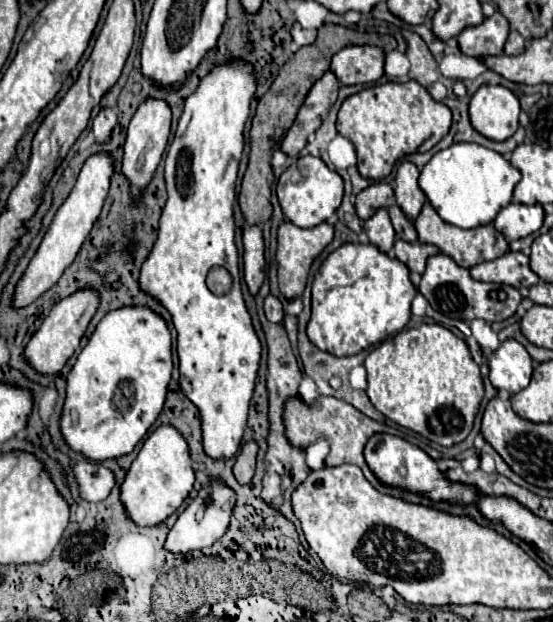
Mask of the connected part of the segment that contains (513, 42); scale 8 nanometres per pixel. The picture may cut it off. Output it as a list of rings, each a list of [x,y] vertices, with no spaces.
[[[510,30],[510,36],[508,36],[506,46],[504,46],[504,54],[516,56],[516,54],[522,54],[522,52],[524,52],[524,38],[520,36],[520,32]]]

